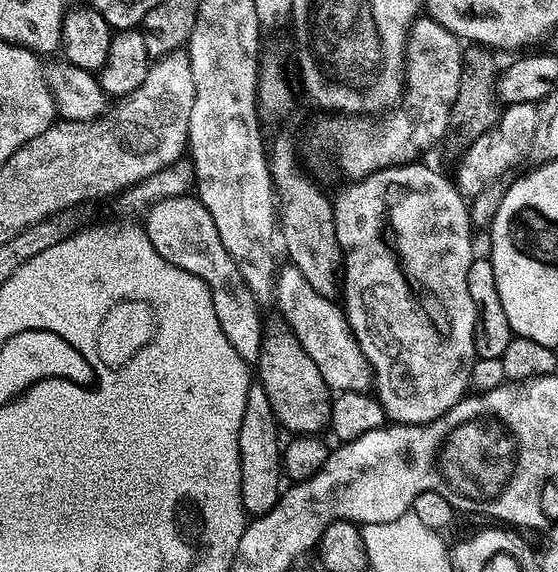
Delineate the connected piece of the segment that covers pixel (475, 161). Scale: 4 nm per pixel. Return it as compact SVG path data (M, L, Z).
M525 102L524 104L512 104L506 106L501 111L501 118L495 123L490 130L484 132L480 137L471 141L466 151L458 158L458 167L455 168L454 174L452 173L452 181L455 186L458 187L458 191L461 192L463 198L467 200L474 200L473 198L477 194L482 194L490 185L493 184L497 178L502 178L509 172L513 166L518 166L529 155L531 156L534 149L533 141L536 137L536 130L538 129L537 120L540 115L540 110L535 103Z

